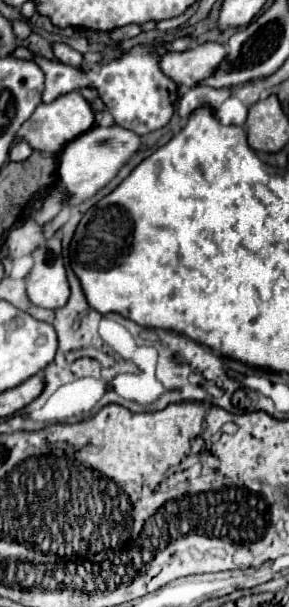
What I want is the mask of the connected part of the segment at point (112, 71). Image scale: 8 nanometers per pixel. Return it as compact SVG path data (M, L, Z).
M181 38L171 42L169 46L157 50L157 48L147 48L147 46L135 46L131 48L123 58L105 62L99 72L81 72L79 68L61 64L61 62L51 62L47 58L35 55L34 61L41 66L45 72L45 90L43 90L43 102L49 104L51 100L57 100L59 96L77 90L81 86L95 86L99 88L109 114L115 118L115 122L139 136L153 132L157 128L163 128L171 114L173 114L173 102L177 100L177 90L179 86L167 78L161 68L159 68L159 54L163 50L187 50L191 38Z

